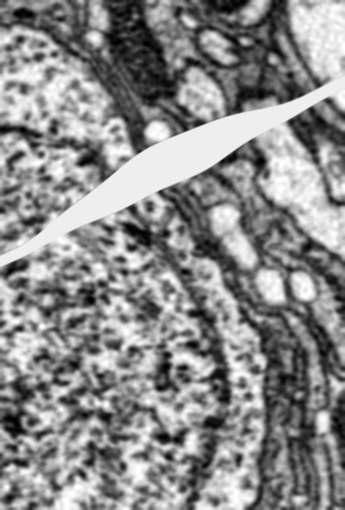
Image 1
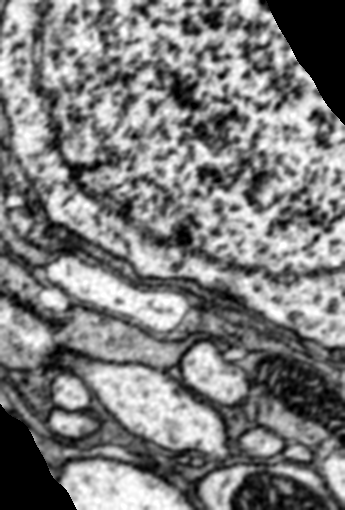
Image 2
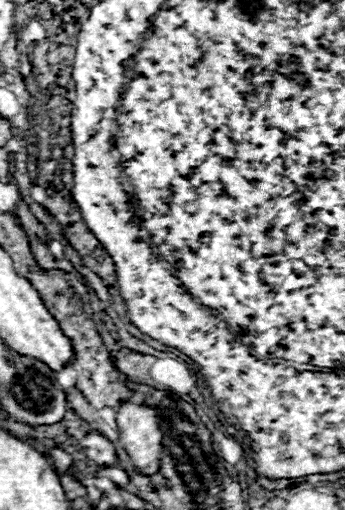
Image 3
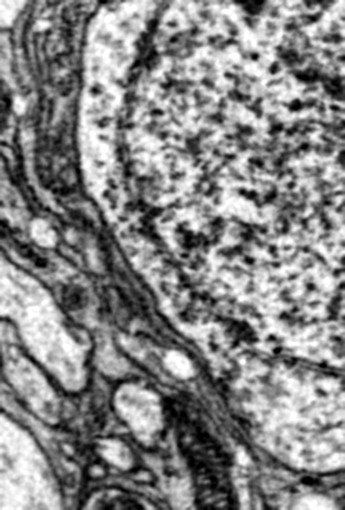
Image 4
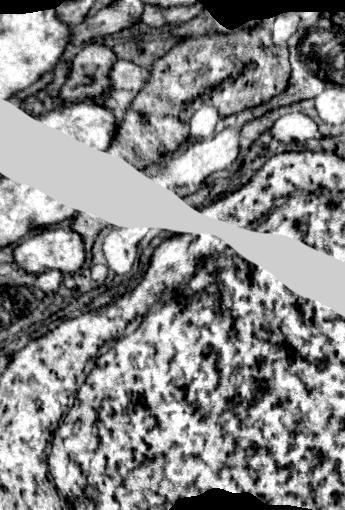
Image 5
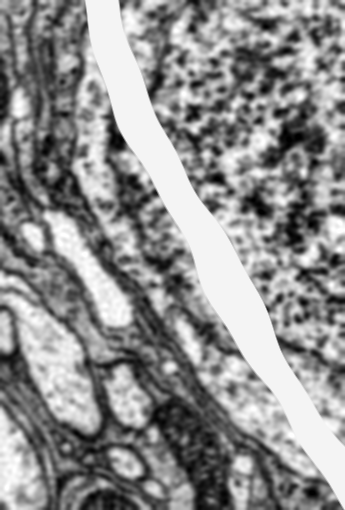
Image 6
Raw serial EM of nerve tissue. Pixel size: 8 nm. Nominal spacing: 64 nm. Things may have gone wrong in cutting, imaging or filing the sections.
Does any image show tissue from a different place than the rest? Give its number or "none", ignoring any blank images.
none

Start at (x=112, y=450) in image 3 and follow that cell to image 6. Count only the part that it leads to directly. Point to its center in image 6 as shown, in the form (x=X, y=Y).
(x=122, y=461)

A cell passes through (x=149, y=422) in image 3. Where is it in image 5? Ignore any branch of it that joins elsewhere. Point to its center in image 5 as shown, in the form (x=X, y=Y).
(x=60, y=250)

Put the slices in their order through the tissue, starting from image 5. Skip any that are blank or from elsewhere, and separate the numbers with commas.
5, 2, 6, 1, 4, 3

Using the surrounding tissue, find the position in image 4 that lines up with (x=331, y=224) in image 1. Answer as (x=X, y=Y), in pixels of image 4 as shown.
(x=16, y=292)

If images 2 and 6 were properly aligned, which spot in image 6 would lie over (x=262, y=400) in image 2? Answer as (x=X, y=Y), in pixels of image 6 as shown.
(x=157, y=431)

